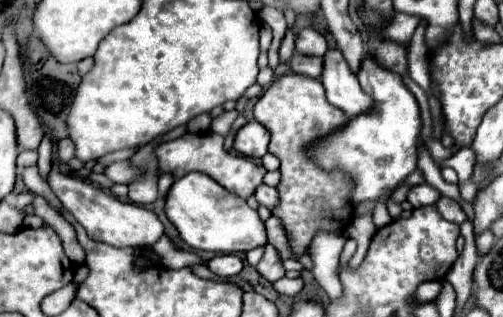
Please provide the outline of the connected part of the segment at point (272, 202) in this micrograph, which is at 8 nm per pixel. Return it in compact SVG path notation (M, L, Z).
M266 184L258 186L258 190L256 190L254 196L256 196L258 204L260 204L260 206L266 206L270 212L272 212L274 206L278 204L278 190L276 190L276 188L270 188L270 186L266 186Z

